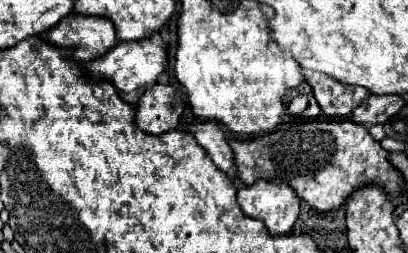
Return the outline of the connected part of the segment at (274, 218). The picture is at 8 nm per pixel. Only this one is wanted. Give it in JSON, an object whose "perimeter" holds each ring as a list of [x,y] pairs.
{"perimeter":[[[261,179],[241,187],[237,203],[247,217],[261,219],[271,235],[291,233],[299,215],[299,197],[283,181]]]}

